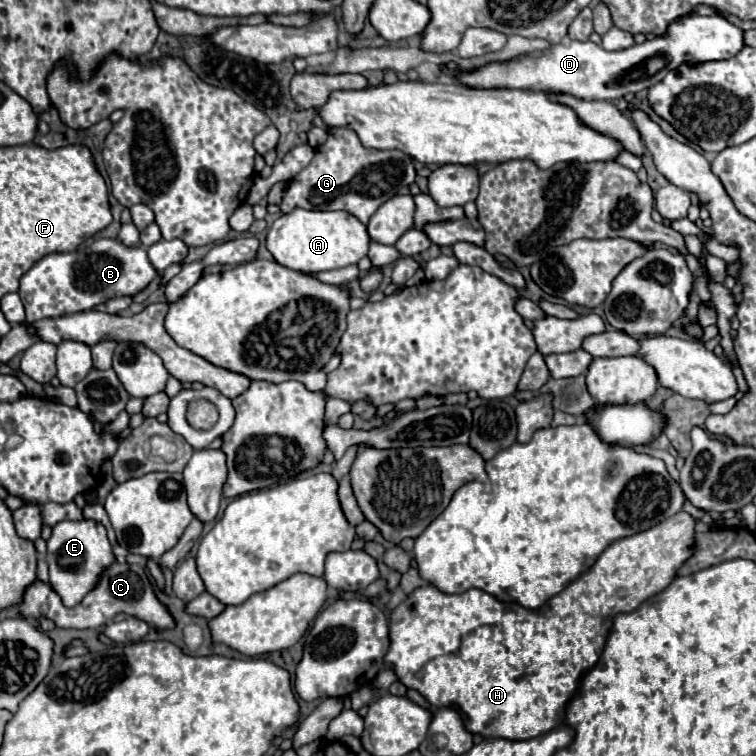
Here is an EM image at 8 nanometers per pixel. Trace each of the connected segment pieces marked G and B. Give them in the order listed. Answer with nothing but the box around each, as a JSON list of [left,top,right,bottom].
[[281,129,415,223],[19,239,159,321]]

